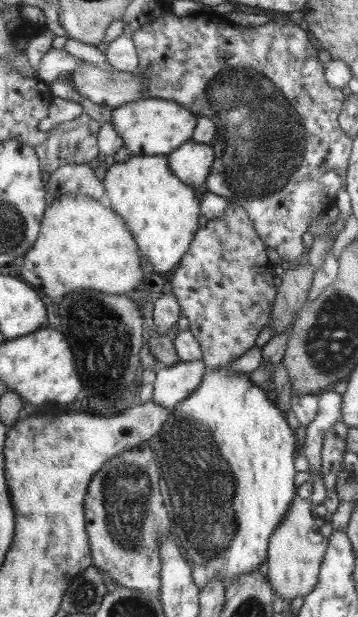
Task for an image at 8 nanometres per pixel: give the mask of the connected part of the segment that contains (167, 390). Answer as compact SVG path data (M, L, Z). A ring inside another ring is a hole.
M202 358L192 362L160 366L155 371L150 402L170 411L176 404L182 403L193 391L196 391L203 380L205 369Z

